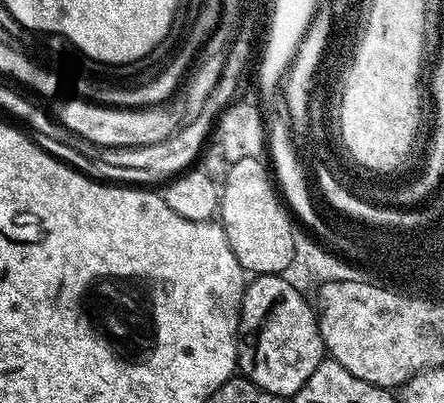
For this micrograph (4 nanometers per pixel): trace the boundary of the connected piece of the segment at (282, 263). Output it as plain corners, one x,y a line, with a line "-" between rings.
261,157
236,160
226,167
226,179
220,184
217,217
228,236
228,244
232,244
232,252
236,252
236,260
240,260
247,275
281,274
292,261
293,232
296,229
295,219
283,201
276,185
275,175
271,167
262,163

